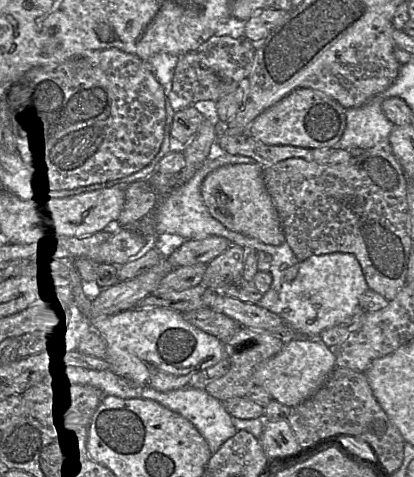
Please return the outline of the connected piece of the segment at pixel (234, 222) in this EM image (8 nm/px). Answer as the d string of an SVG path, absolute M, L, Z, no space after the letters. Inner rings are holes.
M257 162L222 166L205 177L201 194L210 215L227 229L258 239L265 244L279 246L286 240L278 212L265 188L262 169Z

